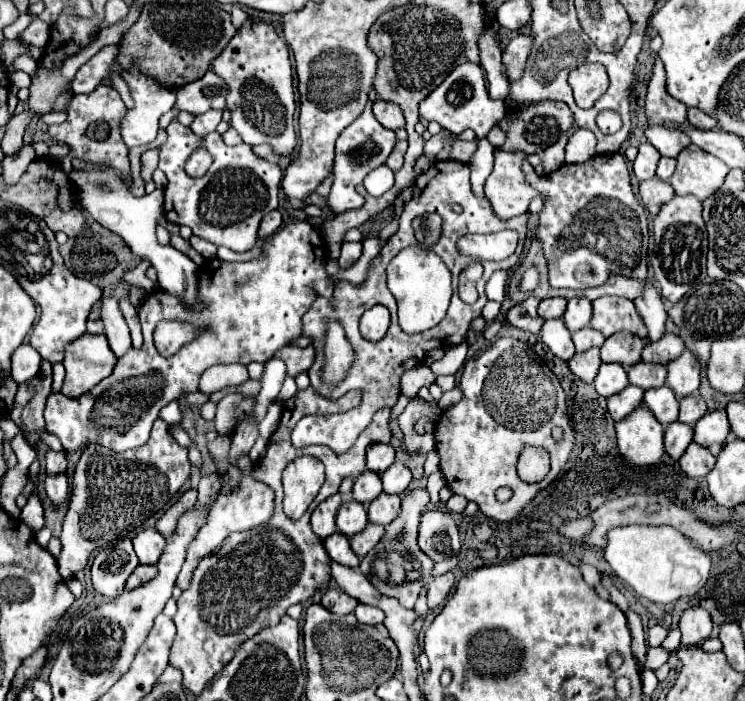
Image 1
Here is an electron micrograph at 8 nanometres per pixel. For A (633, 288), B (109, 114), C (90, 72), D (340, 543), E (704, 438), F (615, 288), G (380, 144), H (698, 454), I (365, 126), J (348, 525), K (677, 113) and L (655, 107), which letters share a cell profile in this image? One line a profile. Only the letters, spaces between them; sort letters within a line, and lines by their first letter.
A F
B
C
D
E
G I
H
J
K L

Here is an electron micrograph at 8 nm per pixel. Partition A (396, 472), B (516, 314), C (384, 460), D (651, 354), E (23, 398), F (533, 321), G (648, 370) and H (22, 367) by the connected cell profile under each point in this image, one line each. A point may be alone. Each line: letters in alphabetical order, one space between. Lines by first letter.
A
B F
C
D
E
G
H

